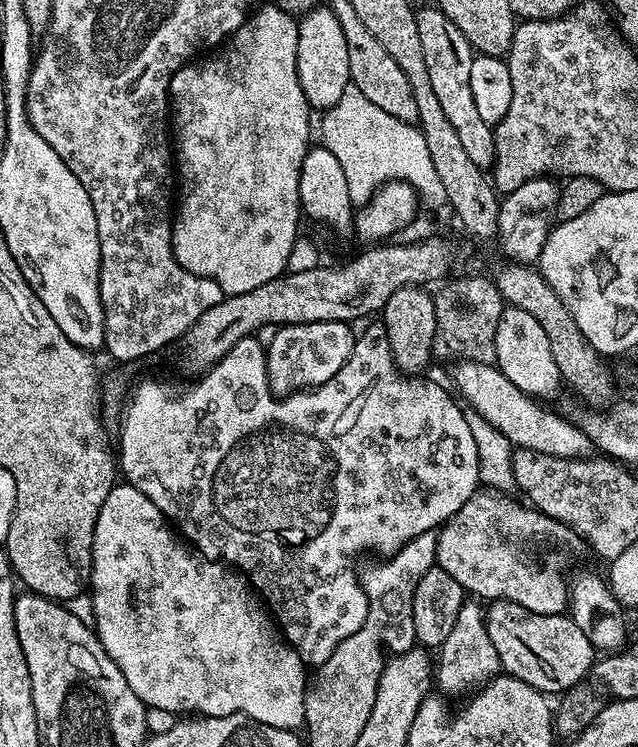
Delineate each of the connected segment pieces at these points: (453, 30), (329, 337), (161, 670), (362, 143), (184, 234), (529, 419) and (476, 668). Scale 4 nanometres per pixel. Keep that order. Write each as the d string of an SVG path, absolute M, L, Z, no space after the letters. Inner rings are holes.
M439 7L419 9L416 12L416 22L434 95L438 97L438 102L442 102L442 110L450 126L454 126L470 162L474 162L474 166L479 168L491 169L496 163L496 133L493 125L482 122L474 106L474 97L470 91L470 66L474 55L472 44L466 34L462 34L462 30L458 30L458 26L454 26L454 22L450 22L450 18L446 18L446 14L440 11Z
M306 322L277 327L273 340L266 344L268 381L273 393L282 397L330 382L354 350L357 333L352 328L348 322Z
M120 482L106 494L106 502L102 502L102 510L98 510L98 522L94 526L94 542L92 543L92 578L90 595L96 615L95 633L102 642L106 654L114 658L118 670L122 670L122 678L130 682L130 690L138 694L138 698L147 707L158 707L177 714L199 714L200 716L234 716L242 715L254 718L266 726L300 730L305 727L306 713L304 710L304 693L306 691L306 665L300 655L293 650L291 644L284 639L271 611L262 603L251 583L237 569L221 562L209 560L193 550L178 535L177 529L163 516L138 490L130 483Z
M351 84L342 92L338 102L327 109L323 116L321 143L341 163L353 205L367 204L381 185L403 180L415 189L421 210L411 223L402 229L401 241L416 243L437 237L448 220L451 221L452 211L446 198L446 190L439 181L430 150L426 147L426 140L419 127L404 123L386 110L379 109L370 98L366 98Z
M275 2L263 4L261 3L249 15L244 25L237 32L232 33L219 50L205 55L208 56L205 60L197 59L195 62L183 64L172 75L172 81L168 87L168 95L171 97L170 128L174 133L174 160L178 165L178 211L172 222L172 253L183 268L190 270L190 274L198 274L202 278L210 278L214 282L218 282L225 297L258 290L258 286L266 286L266 282L285 275L290 250L294 250L294 242L299 233L296 231L300 228L300 220L302 221L298 178L302 170L302 158L306 158L310 147L308 139L312 136L313 113L309 109L306 94L298 82L298 30L300 25L297 17L282 10Z
M461 360L455 365L452 380L459 399L477 416L486 418L490 426L498 429L513 446L529 448L547 456L557 456L563 460L580 457L588 458L594 449L590 438L580 429L579 423L563 420L556 412L542 408L533 397L527 396L506 374L502 374L495 364L479 364ZM460 391L460 392L459 392ZM464 400L465 401L464 401ZM468 404L469 405L468 405Z
M465 602L462 610L458 610L458 622L454 622L446 642L438 649L434 680L439 691L449 697L450 695L463 697L465 694L475 693L476 689L502 672L498 650L494 650L494 642L490 642L490 634L486 630L485 609L479 603L476 604Z

